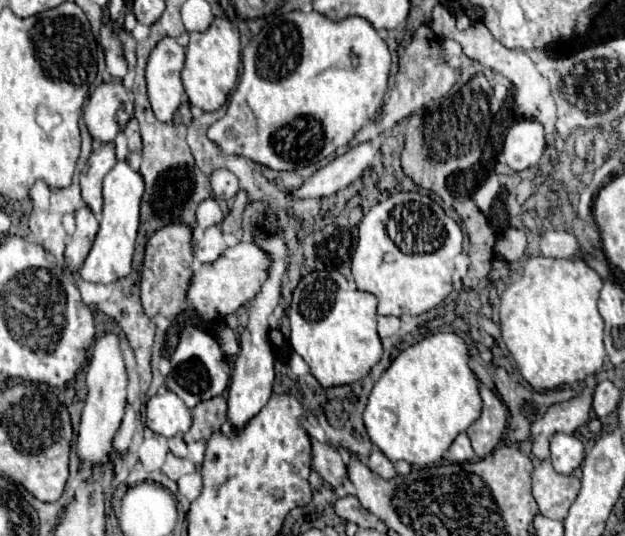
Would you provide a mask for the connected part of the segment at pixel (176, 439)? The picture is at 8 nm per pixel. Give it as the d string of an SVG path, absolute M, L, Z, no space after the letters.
M177 434L177 436L173 436L173 438L169 440L169 450L171 450L175 456L179 456L179 458L185 458L185 456L187 456L187 446L185 446L181 434Z

